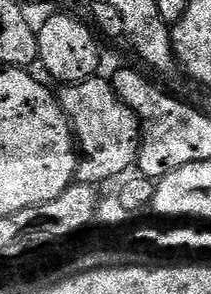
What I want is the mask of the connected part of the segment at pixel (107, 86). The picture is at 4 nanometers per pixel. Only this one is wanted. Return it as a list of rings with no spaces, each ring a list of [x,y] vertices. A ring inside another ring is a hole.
[[[100,78],[70,83],[61,86],[58,91],[60,108],[72,126],[74,142],[78,148],[75,177],[75,182],[78,183],[101,185],[107,179],[119,180],[125,173],[133,170],[140,148],[138,117],[130,109],[130,105],[120,100],[111,82],[107,78]]]

